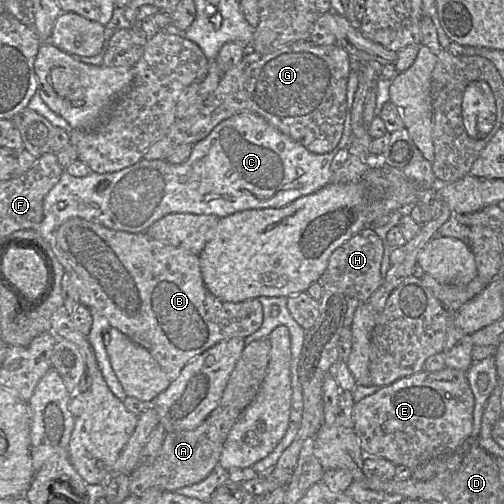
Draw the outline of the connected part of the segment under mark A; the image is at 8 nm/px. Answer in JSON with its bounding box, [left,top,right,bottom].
[129,338,270,497]

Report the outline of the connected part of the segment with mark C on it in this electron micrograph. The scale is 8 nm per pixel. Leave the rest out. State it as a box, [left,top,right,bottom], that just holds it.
[37,63,359,244]

